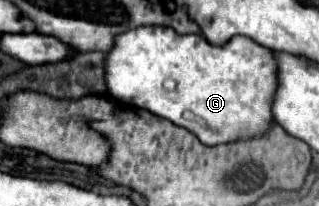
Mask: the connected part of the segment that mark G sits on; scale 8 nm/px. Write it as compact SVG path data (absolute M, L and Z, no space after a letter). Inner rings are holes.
M146 25L116 35L112 51L106 53L106 87L114 99L186 127L204 145L220 145L248 139L268 129L268 123L272 121L270 103L276 89L276 61L270 55L270 49L242 35L234 35L224 45L212 45L202 35L178 35L170 27ZM170 77L176 81L174 91L164 89L164 81Z

